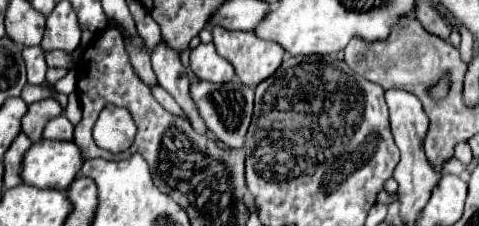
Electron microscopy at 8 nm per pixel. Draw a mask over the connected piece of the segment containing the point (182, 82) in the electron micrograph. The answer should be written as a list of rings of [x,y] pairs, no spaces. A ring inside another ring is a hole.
[[[164,40],[152,52],[152,68],[158,76],[160,86],[184,108],[184,112],[190,118],[192,128],[200,134],[208,134],[206,124],[204,124],[204,120],[200,120],[200,116],[196,112],[196,106],[194,106],[194,102],[188,94],[190,82],[188,82],[188,76],[186,76],[186,68],[180,60],[180,54],[174,48],[170,48]]]

